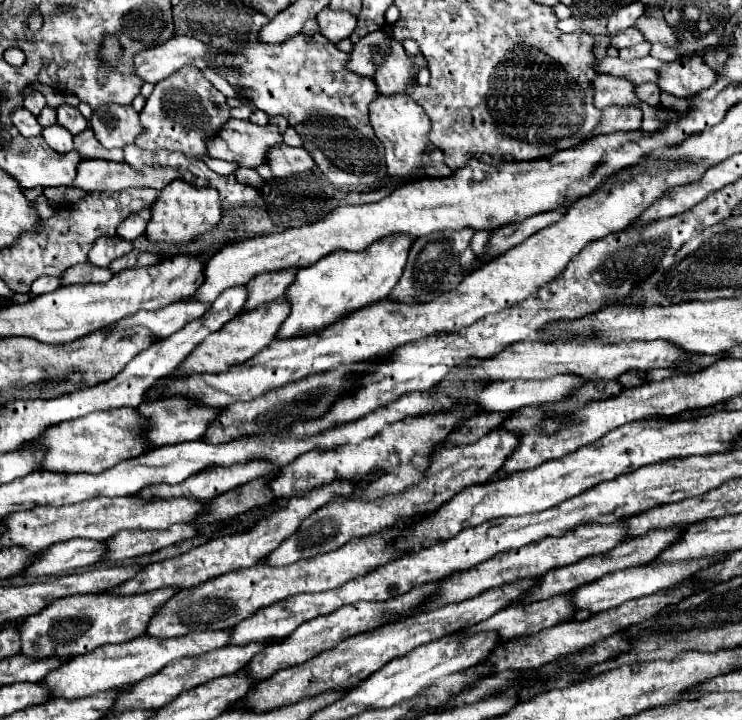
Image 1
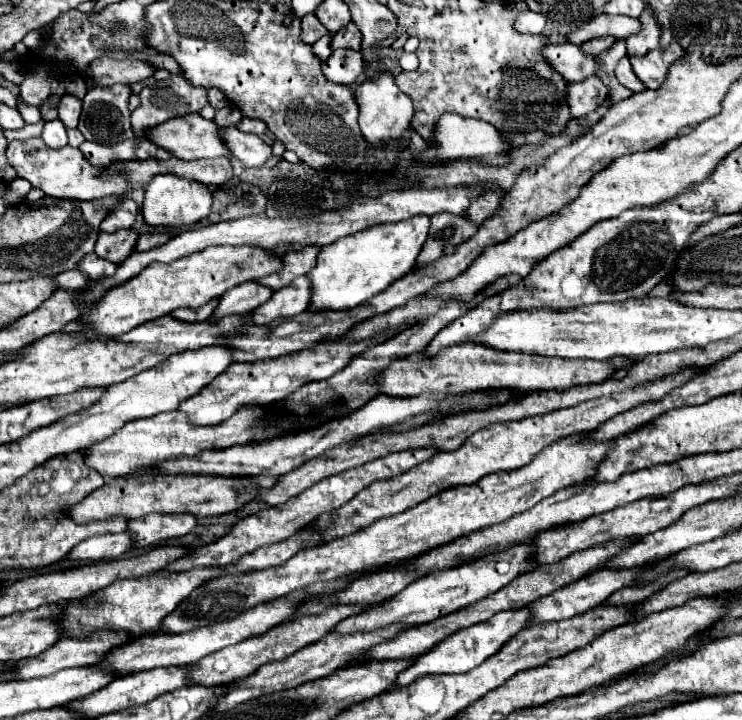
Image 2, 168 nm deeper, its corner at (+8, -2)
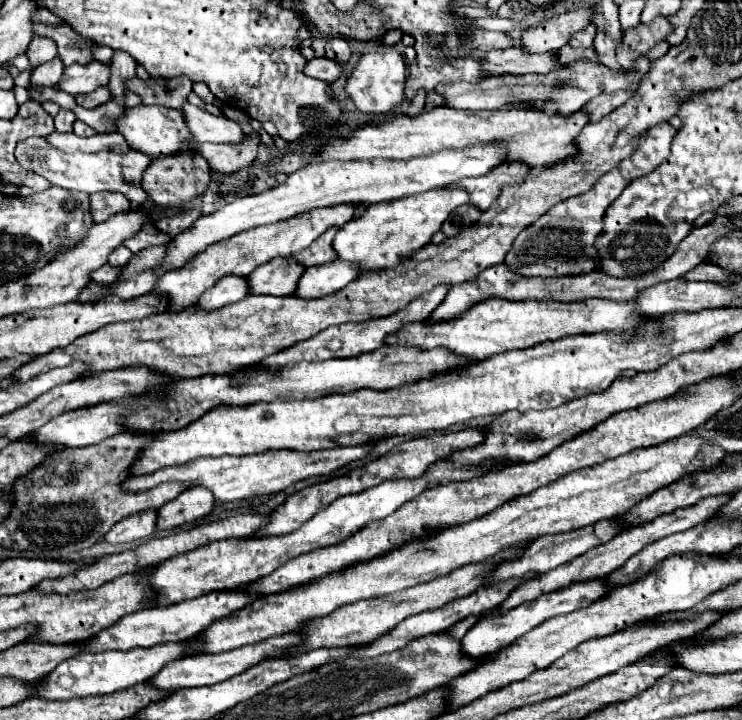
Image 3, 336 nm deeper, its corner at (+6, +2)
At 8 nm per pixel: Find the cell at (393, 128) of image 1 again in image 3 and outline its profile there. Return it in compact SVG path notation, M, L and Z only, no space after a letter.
M368 48L348 76L346 92L362 114L384 116L394 112L404 102L404 80L406 80L406 62L396 48Z

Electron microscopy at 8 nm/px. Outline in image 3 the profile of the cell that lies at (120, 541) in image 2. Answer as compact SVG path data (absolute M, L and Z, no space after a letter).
M148 510L136 516L128 516L120 520L106 536L104 540L110 544L130 544L142 538L148 538L154 532L156 524L156 510Z

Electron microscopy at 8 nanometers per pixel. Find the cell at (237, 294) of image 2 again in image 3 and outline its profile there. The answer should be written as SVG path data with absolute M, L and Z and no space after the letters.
M294 258L284 260L270 260L256 268L256 272L248 274L248 294L254 296L290 296L296 288L296 280L302 276L304 266L298 264Z

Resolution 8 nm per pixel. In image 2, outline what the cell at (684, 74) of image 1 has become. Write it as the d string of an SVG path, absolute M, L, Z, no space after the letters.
M678 42L668 44L666 48L658 46L654 52L648 52L648 56L630 56L630 64L634 68L634 74L642 80L646 88L660 88L668 68L684 54Z

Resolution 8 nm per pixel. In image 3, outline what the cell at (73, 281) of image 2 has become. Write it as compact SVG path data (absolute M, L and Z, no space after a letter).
M104 264L102 268L94 270L90 276L92 276L92 280L98 282L98 284L112 284L112 282L118 280L118 276L120 276L120 268L112 268L112 266Z

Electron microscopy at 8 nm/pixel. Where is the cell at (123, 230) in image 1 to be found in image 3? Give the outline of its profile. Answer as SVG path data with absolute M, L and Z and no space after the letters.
M98 192L90 196L90 208L92 208L94 222L104 222L114 214L128 212L132 204L126 196L120 196L116 192Z

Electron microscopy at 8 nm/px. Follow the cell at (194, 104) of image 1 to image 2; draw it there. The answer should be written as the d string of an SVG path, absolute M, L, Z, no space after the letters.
M172 74L170 78L160 80L154 86L144 88L138 96L140 96L140 106L132 114L132 130L134 130L134 134L138 138L144 138L146 130L156 126L156 124L162 124L166 120L172 120L172 118L178 118L178 116L186 116L186 114L192 114L192 112L200 112L208 104L206 88L194 88L180 74Z

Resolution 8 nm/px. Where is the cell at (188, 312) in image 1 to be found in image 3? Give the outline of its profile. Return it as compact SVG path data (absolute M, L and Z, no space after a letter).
M224 276L224 280L220 280L220 284L216 284L216 288L210 288L208 292L204 292L200 308L202 310L216 310L216 308L222 308L222 306L242 300L246 294L248 294L246 278Z

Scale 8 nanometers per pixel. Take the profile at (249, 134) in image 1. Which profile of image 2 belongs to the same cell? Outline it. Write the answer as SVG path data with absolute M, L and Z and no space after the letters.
M198 114L180 116L158 124L150 132L150 142L158 148L168 150L180 160L198 160L198 158L228 158L232 160L230 150L218 138L218 126L214 120L204 120Z

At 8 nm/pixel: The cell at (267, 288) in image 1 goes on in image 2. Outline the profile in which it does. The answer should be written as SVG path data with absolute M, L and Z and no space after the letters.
M306 246L298 252L290 252L286 256L282 256L282 262L284 262L284 268L276 274L270 274L266 278L260 280L260 284L272 288L272 290L278 290L278 288L284 288L286 284L290 284L296 276L304 276L308 274L314 264L316 264L316 256L318 256L318 246Z

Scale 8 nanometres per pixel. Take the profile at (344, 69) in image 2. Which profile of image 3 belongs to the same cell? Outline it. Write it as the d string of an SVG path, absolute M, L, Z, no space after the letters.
M320 56L320 58L312 58L308 64L306 64L306 74L312 76L312 78L318 78L318 80L324 80L328 84L336 82L344 72L344 66L332 58L326 58L326 56Z

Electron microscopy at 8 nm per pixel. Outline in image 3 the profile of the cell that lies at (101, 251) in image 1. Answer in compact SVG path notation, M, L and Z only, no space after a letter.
M144 224L132 238L126 238L122 244L130 250L130 252L140 252L148 246L158 246L158 244L166 244L170 238L164 236L162 232L156 232L154 224Z

